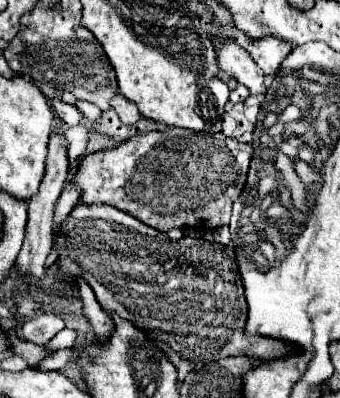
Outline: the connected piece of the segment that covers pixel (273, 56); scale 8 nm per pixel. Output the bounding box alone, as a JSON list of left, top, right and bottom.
[231,28,293,72]

